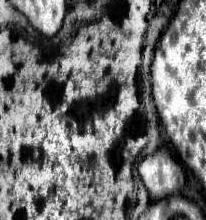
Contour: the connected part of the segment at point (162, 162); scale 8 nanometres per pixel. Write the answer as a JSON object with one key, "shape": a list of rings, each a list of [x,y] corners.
{"shape":[[[159,149],[157,153],[145,155],[143,161],[139,161],[137,171],[139,171],[139,179],[147,187],[149,197],[153,201],[179,193],[187,179],[181,163],[169,151],[163,151],[163,149]]]}

